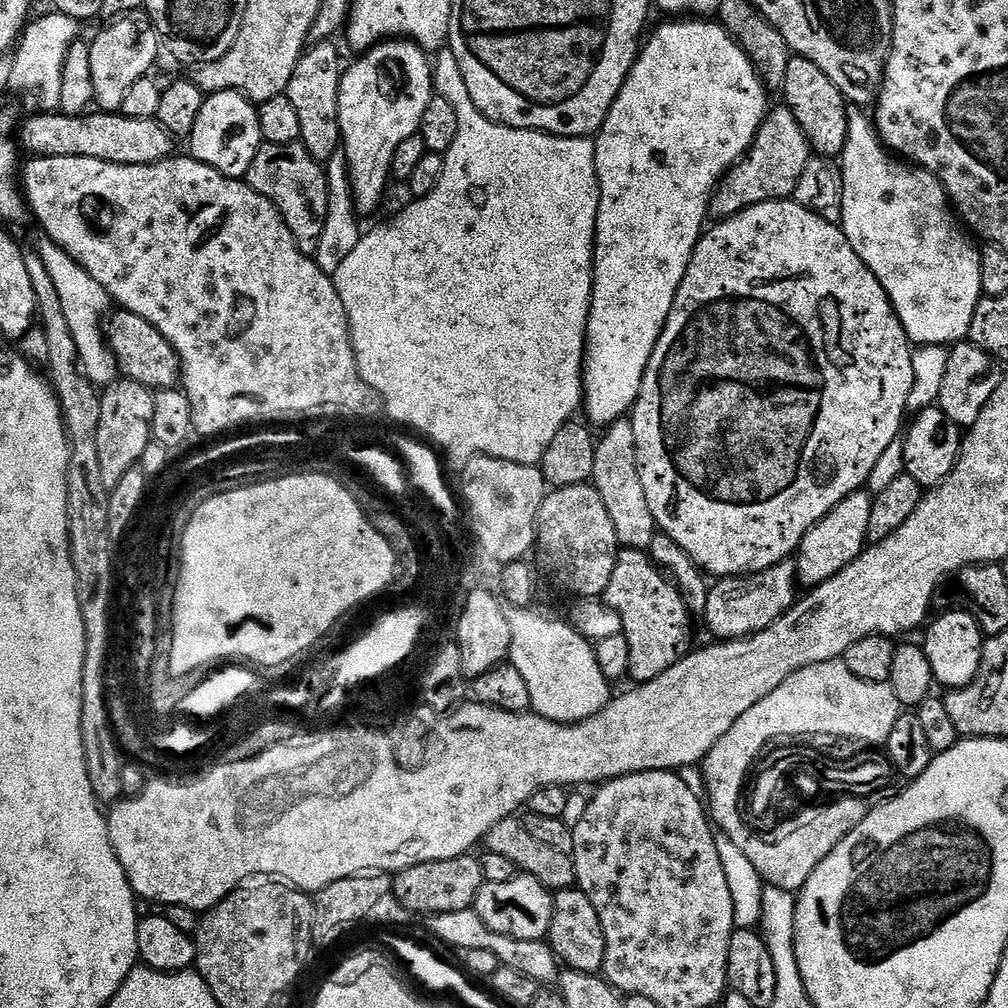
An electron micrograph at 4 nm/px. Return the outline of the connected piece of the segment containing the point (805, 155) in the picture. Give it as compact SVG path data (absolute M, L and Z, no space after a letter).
M787 106L779 107L773 107L764 117L748 153L728 169L717 184L712 201L708 203L708 215L713 221L728 220L755 204L795 197L798 178L802 178L802 170L814 153L802 126L798 124L798 118L794 118Z

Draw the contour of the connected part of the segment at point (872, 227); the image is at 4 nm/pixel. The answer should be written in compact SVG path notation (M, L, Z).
M852 106L848 110L846 146L844 155L838 160L844 183L839 227L843 228L858 258L866 262L868 269L886 290L892 311L902 322L909 341L916 346L955 346L967 337L974 310L980 297L985 295L982 288L981 249L972 245L973 237L962 227L940 179L919 164L889 152L876 133L873 117L864 112L867 111L860 106Z

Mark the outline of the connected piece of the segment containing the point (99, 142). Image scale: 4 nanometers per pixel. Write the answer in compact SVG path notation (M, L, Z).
M44 110L18 128L18 144L25 153L37 156L81 156L102 158L104 162L138 166L167 160L173 155L174 137L156 119L130 118L119 112L89 111L83 116L68 116L59 110Z

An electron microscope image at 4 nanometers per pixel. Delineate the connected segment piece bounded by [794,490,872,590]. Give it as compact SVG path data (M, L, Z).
M867 491L852 492L804 535L794 556L796 578L801 589L817 588L860 557L869 543L871 509L872 496Z

